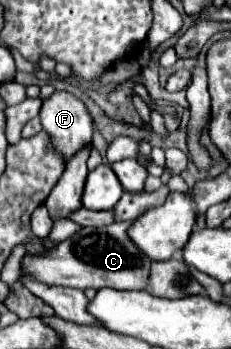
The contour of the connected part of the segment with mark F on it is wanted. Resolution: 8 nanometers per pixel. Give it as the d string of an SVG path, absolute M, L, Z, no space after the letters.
M54 91L44 99L40 119L54 147L66 159L92 141L92 117L84 101L68 91Z

